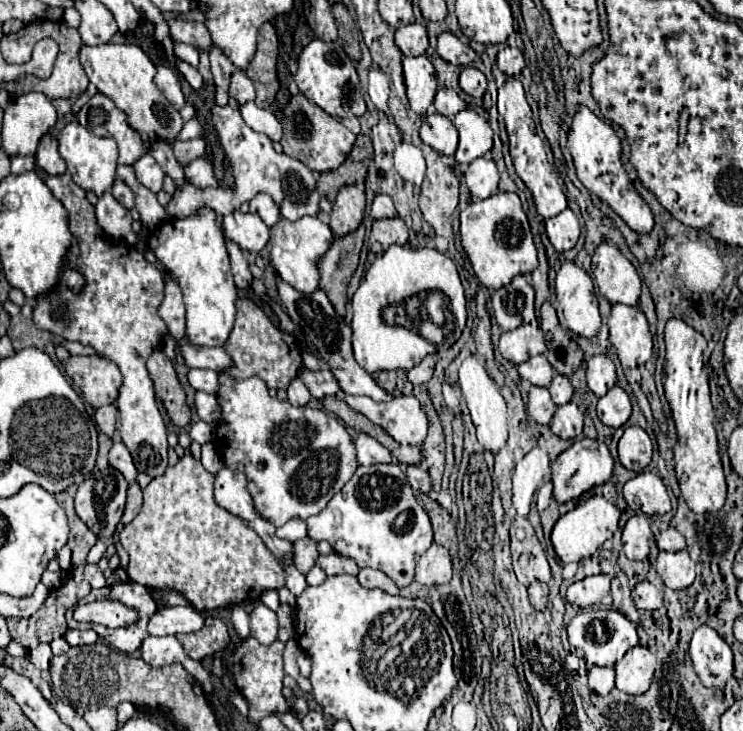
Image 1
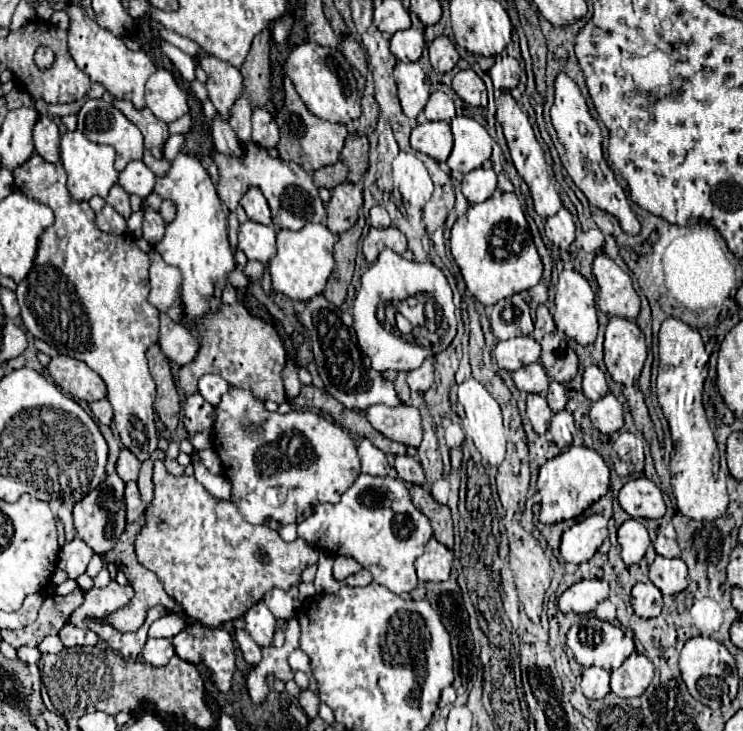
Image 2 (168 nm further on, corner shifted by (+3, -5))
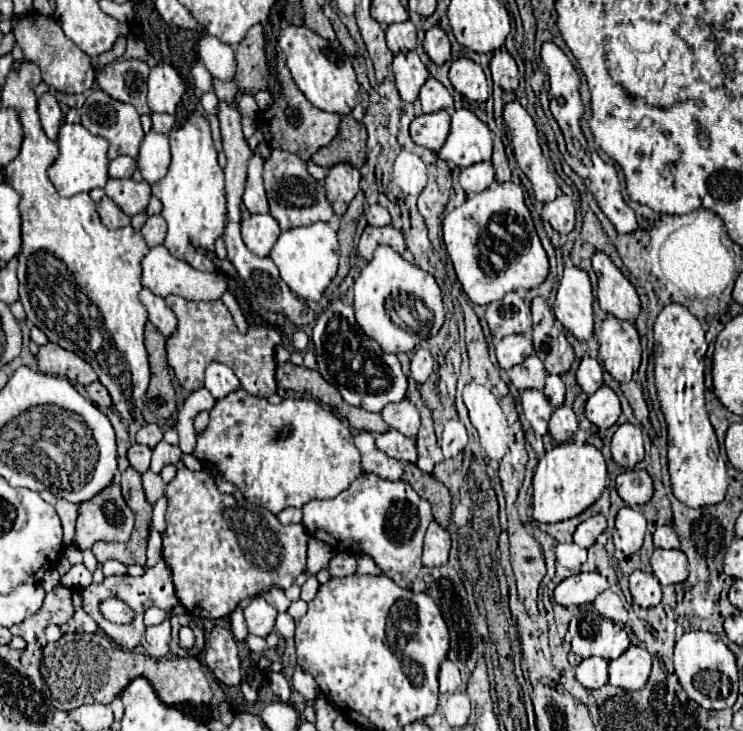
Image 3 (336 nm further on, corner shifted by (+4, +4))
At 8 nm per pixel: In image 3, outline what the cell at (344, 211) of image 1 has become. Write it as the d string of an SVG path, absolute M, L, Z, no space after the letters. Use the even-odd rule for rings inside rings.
M339 163L329 169L323 187L327 191L327 199L333 205L333 211L337 217L343 217L349 203L357 195L359 181L361 181L359 171L347 163Z

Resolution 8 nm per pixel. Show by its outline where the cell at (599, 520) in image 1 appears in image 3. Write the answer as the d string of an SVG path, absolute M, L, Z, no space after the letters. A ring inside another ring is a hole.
M593 515L587 521L579 523L575 533L573 533L573 543L577 543L579 547L591 547L595 543L595 539L605 531L607 527L607 519L603 515Z

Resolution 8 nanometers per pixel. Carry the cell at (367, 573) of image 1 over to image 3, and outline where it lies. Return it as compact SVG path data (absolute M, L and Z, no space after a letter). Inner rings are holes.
M337 553L331 561L329 561L329 573L333 577L347 577L353 575L357 569L357 559L349 553Z

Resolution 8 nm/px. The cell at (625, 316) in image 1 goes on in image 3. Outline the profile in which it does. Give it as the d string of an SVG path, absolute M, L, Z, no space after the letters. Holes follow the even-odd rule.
M607 315L599 335L599 357L615 381L631 381L641 363L641 339L635 325Z

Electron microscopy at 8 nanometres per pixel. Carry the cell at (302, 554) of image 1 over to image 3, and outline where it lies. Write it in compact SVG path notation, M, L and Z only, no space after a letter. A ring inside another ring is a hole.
M309 539L309 549L307 549L307 575L317 575L321 569L329 565L329 559L333 557L333 549L325 545L319 539Z

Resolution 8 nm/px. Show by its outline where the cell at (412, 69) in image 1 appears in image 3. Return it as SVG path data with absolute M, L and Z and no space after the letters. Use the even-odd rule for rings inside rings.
M415 51L395 55L393 73L395 73L397 91L399 91L401 99L407 103L413 103L419 97L419 91L429 77L427 67L421 63L421 59Z

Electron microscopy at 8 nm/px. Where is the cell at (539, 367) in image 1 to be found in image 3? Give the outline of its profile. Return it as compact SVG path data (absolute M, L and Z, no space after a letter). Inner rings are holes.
M531 355L523 363L511 367L507 373L509 373L511 383L519 391L525 391L525 389L543 389L545 387L547 371L545 371L545 367L543 367L543 363L541 363L541 359L537 355Z

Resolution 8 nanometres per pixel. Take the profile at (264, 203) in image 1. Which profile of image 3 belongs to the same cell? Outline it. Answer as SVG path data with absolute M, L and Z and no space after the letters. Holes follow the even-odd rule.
M251 155L243 187L243 205L247 207L249 213L269 213L261 171L263 171L263 159L259 155Z

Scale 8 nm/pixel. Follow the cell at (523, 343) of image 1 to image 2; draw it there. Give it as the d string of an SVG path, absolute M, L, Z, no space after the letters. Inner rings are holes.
M518 336L498 342L494 348L498 366L506 372L516 372L522 366L534 364L540 358L540 344L530 336Z

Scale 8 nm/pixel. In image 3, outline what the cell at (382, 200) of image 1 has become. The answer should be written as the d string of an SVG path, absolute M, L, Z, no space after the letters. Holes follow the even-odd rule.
M375 203L375 205L371 205L369 211L367 211L367 221L369 221L369 225L383 227L383 225L389 225L389 223L391 223L391 217L389 217L389 211L387 211L383 205Z

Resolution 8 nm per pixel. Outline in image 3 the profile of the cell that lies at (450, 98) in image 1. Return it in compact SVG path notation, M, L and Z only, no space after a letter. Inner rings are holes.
M429 77L429 79L425 81L425 85L421 87L419 101L421 101L423 113L435 113L435 111L453 107L453 97L451 97L451 93L449 93L437 79L433 79L433 77Z

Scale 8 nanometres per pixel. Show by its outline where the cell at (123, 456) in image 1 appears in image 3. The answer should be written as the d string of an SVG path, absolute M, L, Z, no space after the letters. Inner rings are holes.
M133 443L133 445L129 447L129 451L127 451L127 459L129 459L129 465L131 465L135 471L143 473L143 471L149 469L151 449L145 447L145 445L137 445L137 443Z

